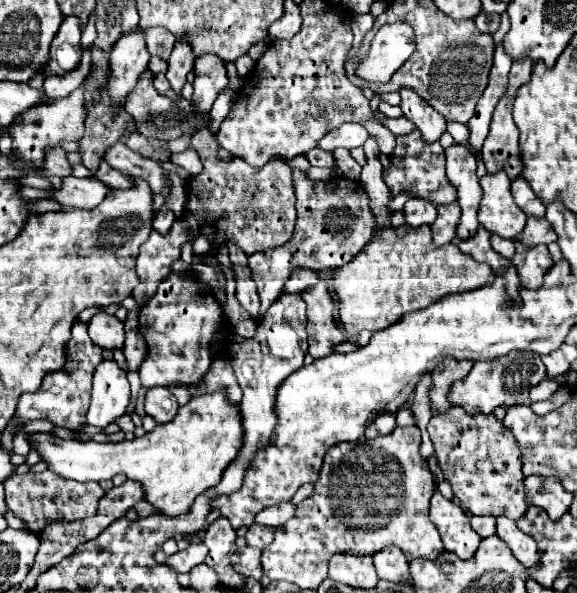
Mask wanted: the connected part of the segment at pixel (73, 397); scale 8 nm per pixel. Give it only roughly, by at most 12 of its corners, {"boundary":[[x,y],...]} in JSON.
{"boundary":[[82,322],[72,328],[62,372],[22,394],[18,426],[46,418],[86,424],[102,350]]}

